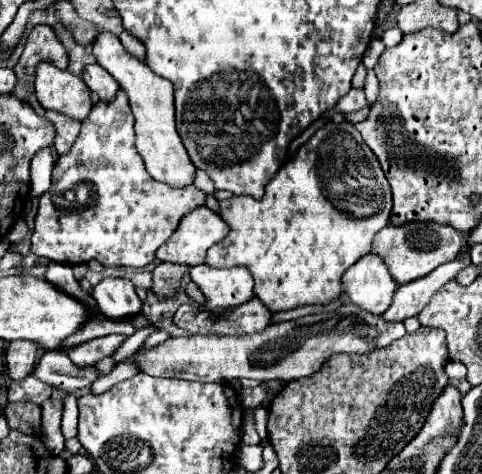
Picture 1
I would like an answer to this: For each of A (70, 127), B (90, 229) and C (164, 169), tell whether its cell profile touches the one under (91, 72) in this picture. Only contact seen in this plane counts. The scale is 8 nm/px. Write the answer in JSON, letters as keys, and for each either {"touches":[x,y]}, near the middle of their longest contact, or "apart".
{"A":"apart","B":{"touches":[113,97]},"C":{"touches":[109,73]}}

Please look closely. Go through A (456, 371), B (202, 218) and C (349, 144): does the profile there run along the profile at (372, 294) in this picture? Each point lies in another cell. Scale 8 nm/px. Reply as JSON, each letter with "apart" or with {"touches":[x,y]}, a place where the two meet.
{"A":"apart","B":"apart","C":{"touches":[345,271]}}

